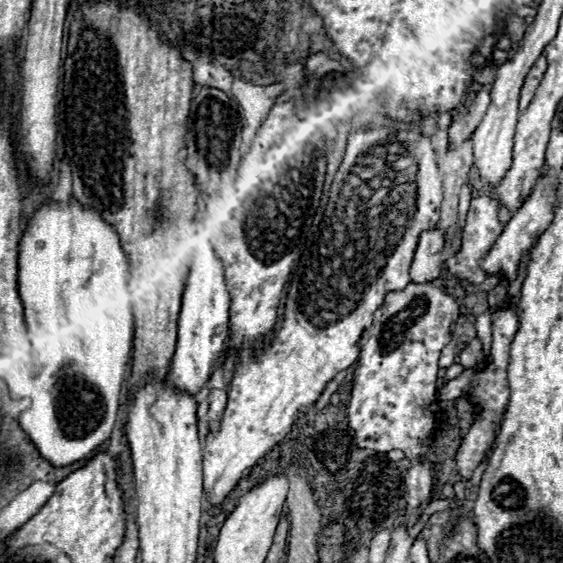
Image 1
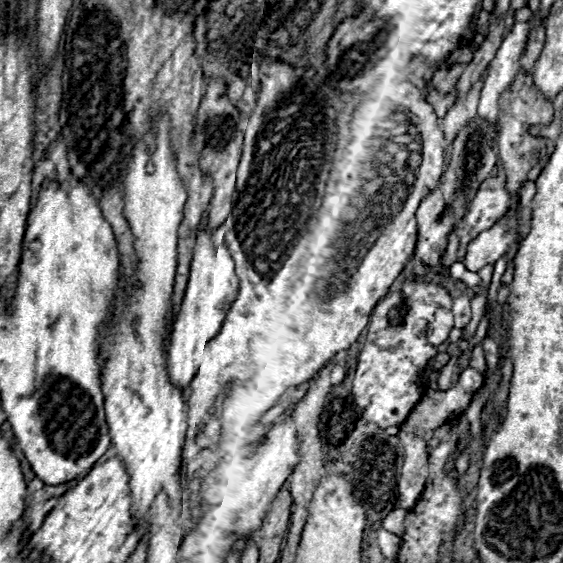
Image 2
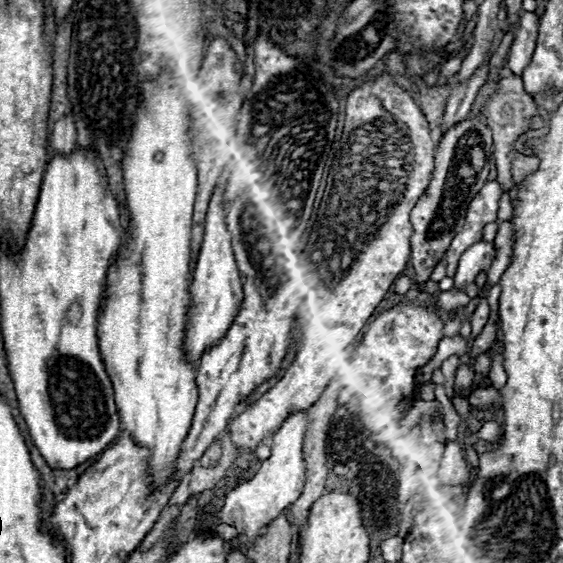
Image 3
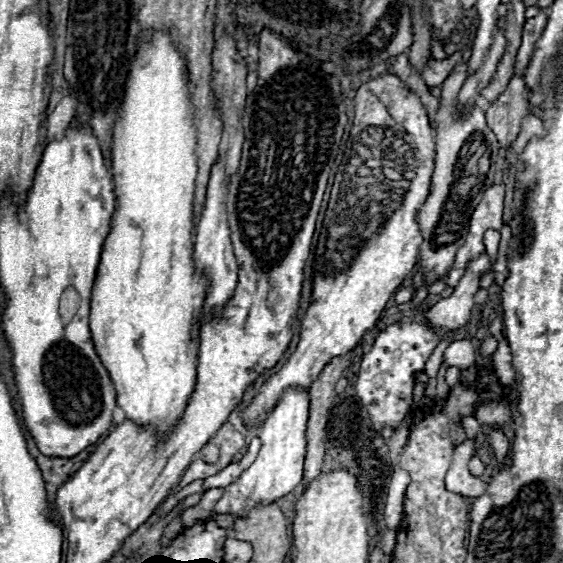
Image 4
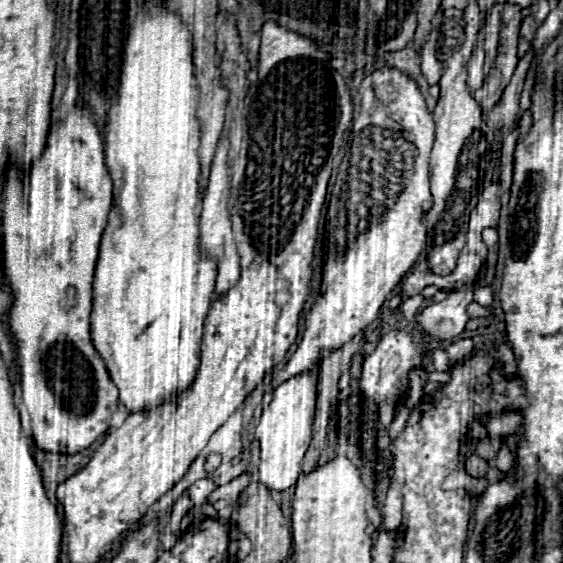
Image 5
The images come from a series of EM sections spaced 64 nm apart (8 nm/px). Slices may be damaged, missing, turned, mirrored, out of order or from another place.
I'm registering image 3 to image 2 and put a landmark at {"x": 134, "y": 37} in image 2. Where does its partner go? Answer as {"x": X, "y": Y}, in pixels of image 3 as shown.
{"x": 145, "y": 23}

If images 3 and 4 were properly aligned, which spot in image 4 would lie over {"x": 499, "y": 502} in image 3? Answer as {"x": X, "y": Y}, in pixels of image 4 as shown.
{"x": 503, "y": 510}

